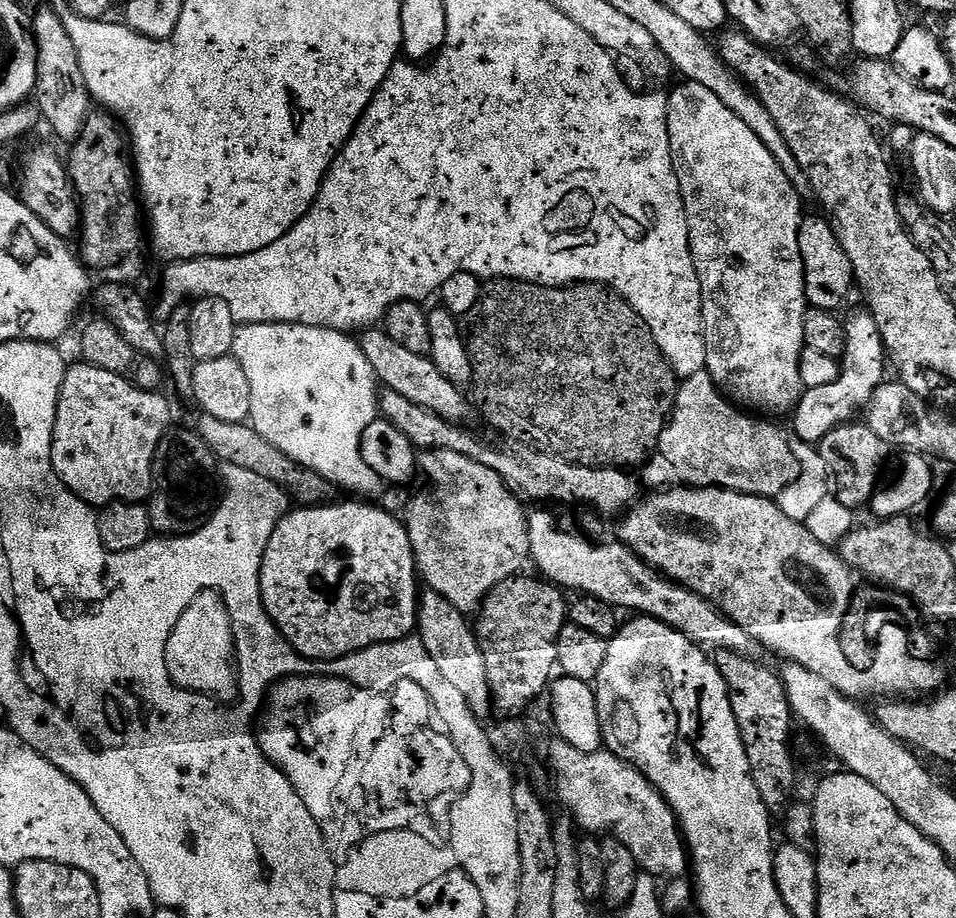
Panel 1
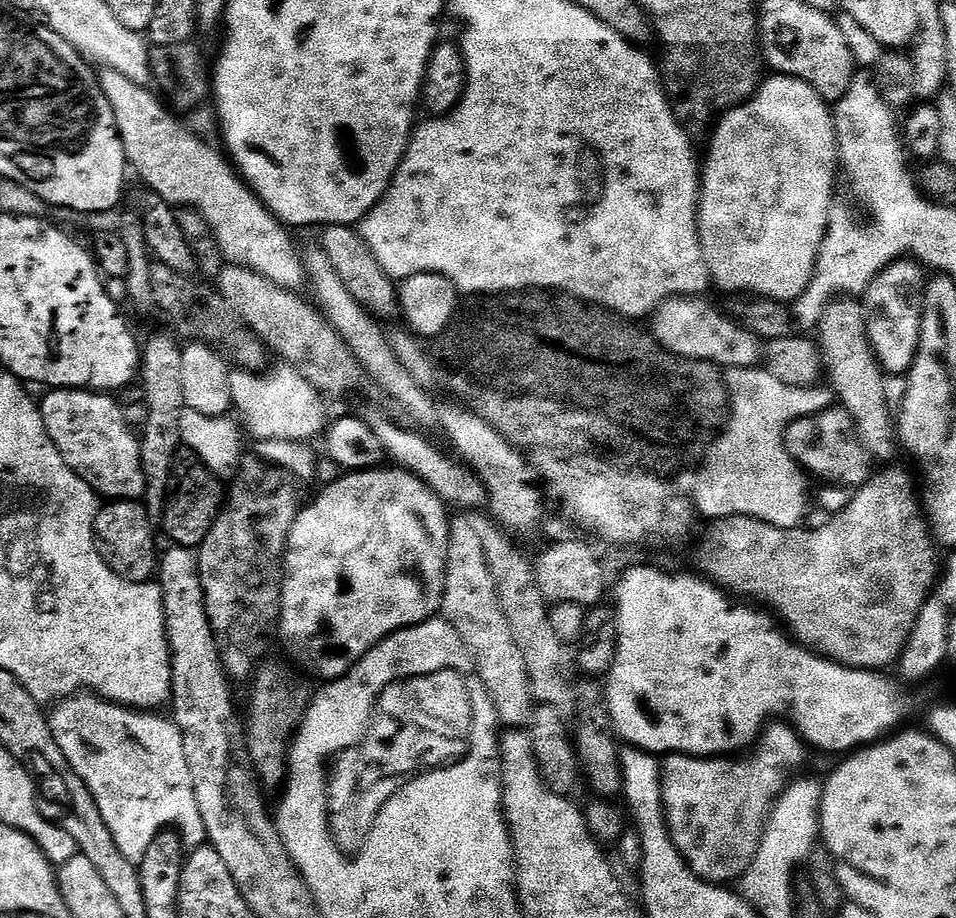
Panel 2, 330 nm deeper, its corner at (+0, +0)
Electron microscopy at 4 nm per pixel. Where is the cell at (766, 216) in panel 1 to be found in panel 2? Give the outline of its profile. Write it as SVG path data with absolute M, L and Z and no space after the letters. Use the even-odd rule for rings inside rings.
M772 74L756 89L756 95L743 104L737 104L727 109L719 117L711 133L712 145L708 148L708 157L702 160L702 179L700 181L700 199L698 201L698 227L700 230L700 245L704 251L704 261L708 263L708 275L720 288L725 288L728 294L755 294L769 296L771 300L781 302L795 301L797 296L808 288L812 275L816 273L816 259L820 253L820 243L828 229L828 214L834 207L832 201L832 183L838 176L838 149L836 146L836 122L829 101L821 96L813 84L807 84L796 76L787 74Z

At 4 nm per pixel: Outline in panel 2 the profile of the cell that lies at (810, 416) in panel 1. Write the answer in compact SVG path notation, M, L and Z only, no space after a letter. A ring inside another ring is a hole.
M897 258L887 264L874 279L868 291L862 297L862 303L866 309L866 319L868 321L868 341L872 344L872 349L876 352L876 359L880 362L880 367L885 373L900 372L907 373L912 367L918 342L920 341L920 313L922 311L922 297L924 295L924 285L926 276L923 276L921 265L912 258Z

